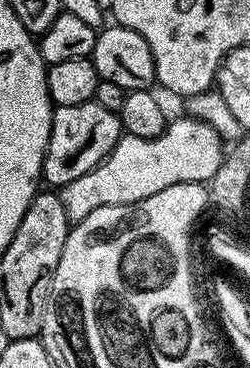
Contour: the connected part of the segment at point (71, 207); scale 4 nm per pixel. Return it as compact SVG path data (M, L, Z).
M181 115L155 137L120 137L117 147L113 147L111 154L92 173L81 175L81 179L73 179L73 183L62 186L58 195L61 203L65 203L68 222L74 223L85 219L85 215L97 207L137 203L177 183L210 182L217 175L224 156L225 142L209 123Z

